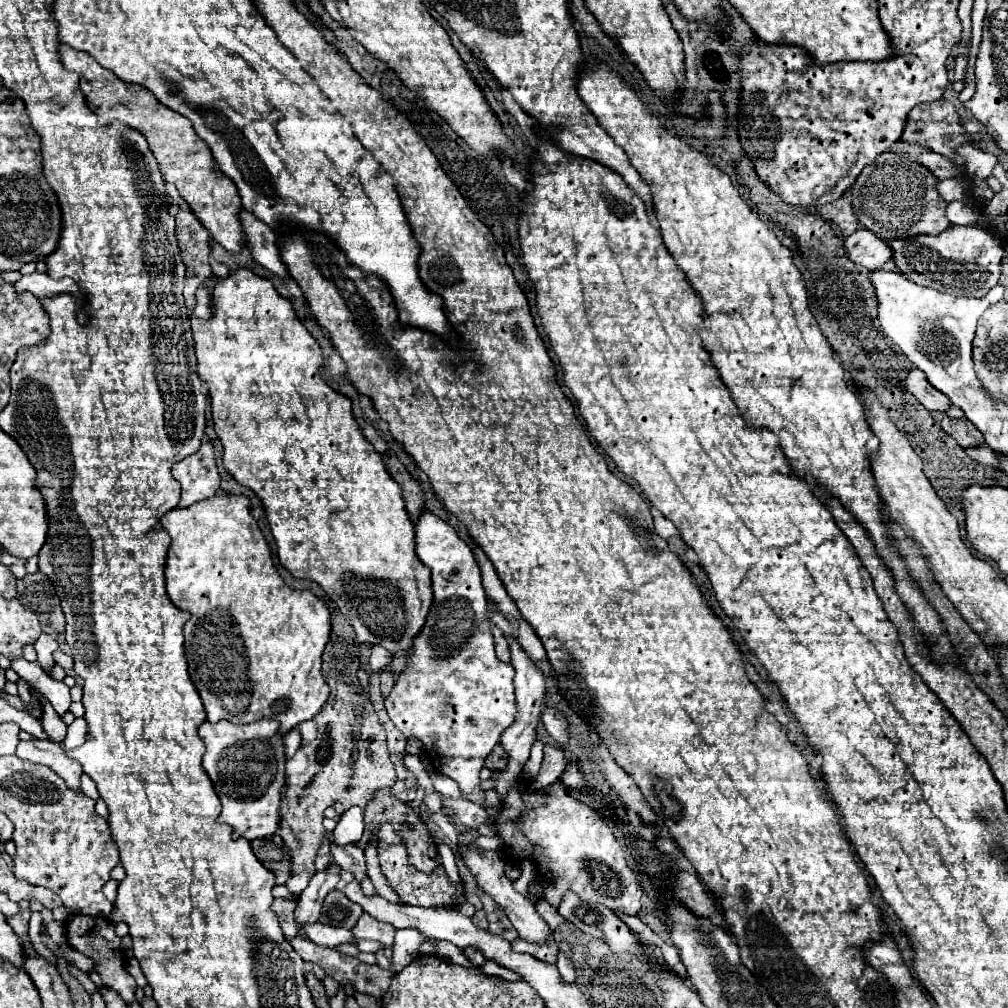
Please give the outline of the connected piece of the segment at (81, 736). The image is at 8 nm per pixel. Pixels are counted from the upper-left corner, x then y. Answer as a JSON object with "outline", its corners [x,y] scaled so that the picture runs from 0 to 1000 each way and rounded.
{"outline":[[[73,713],[71,719],[67,719],[67,729],[63,733],[63,741],[65,743],[73,743],[77,741],[79,737],[83,737],[85,733],[85,727],[87,727],[87,719],[83,717],[83,713]]]}

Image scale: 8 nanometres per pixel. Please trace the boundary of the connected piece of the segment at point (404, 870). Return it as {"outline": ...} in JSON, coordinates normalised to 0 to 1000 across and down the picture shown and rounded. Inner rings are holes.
{"outline":[[[387,816],[377,818],[375,830],[377,830],[377,838],[375,838],[377,860],[379,860],[379,866],[385,874],[385,878],[389,878],[389,882],[393,884],[397,896],[417,898],[417,900],[452,900],[454,898],[452,896],[452,880],[446,876],[440,860],[433,862],[427,868],[413,864],[405,854],[405,842],[401,836],[401,830],[397,830],[397,826]]]}

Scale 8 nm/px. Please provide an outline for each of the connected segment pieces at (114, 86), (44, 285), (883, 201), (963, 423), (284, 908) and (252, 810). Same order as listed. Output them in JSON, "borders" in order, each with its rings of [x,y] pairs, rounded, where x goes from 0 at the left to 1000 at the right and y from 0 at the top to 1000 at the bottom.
{"borders":[[[[60,45],[60,63],[67,68],[79,74],[79,88],[85,96],[87,106],[95,110],[99,124],[107,124],[111,120],[119,120],[127,126],[133,126],[143,134],[147,140],[147,148],[151,150],[153,158],[157,160],[159,172],[167,182],[173,182],[179,195],[187,201],[190,211],[196,215],[196,219],[208,229],[210,237],[216,239],[226,249],[238,249],[242,239],[240,221],[236,217],[238,211],[238,193],[234,184],[224,174],[214,174],[210,168],[210,152],[208,146],[194,134],[190,128],[190,122],[175,114],[175,110],[169,110],[163,106],[149,90],[137,83],[125,83],[109,68],[103,68],[91,55],[75,51],[67,45]]],[[[30,271],[30,273],[24,273],[14,283],[14,287],[16,287],[16,291],[30,289],[38,297],[46,297],[46,295],[62,293],[62,291],[67,291],[67,293],[71,291],[79,301],[85,299],[85,291],[79,289],[79,285],[75,285],[75,281],[71,277],[67,277],[67,275],[63,275],[63,277],[52,277],[46,271]]],[[[875,152],[861,164],[845,186],[845,205],[851,219],[875,237],[897,237],[907,233],[931,233],[942,225],[937,209],[938,199],[929,189],[929,176],[909,160],[889,152]]],[[[925,410],[925,414],[935,422],[935,426],[944,432],[952,443],[968,443],[972,439],[976,439],[976,432],[972,432],[972,428],[960,420],[960,416],[942,416],[938,410]]],[[[272,892],[272,896],[270,896],[270,904],[274,904],[278,920],[280,920],[284,930],[292,930],[296,926],[296,918],[294,918],[294,912],[292,912],[292,902],[294,902],[292,892]]],[[[258,713],[248,719],[232,719],[228,715],[202,715],[196,723],[196,729],[204,739],[200,761],[220,795],[220,807],[216,814],[232,822],[232,832],[262,832],[270,830],[276,822],[278,783],[282,779],[284,759],[282,737],[274,727],[276,721],[278,717],[274,717],[274,713]]]]}

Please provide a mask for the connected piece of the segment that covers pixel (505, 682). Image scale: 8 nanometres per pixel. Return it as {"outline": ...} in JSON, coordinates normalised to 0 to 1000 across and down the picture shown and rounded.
{"outline":[[[419,507],[411,523],[413,523],[413,535],[411,535],[413,551],[429,566],[431,598],[419,628],[411,634],[411,642],[409,642],[411,648],[405,652],[403,666],[395,672],[393,682],[383,693],[383,705],[391,715],[391,719],[403,731],[413,731],[421,737],[421,743],[435,767],[450,773],[464,795],[482,801],[480,799],[482,785],[476,783],[474,769],[476,763],[480,761],[480,753],[494,737],[498,725],[510,717],[512,711],[510,678],[508,678],[510,664],[506,658],[498,658],[490,648],[490,634],[484,616],[484,596],[478,582],[476,563],[470,557],[466,543],[452,531],[452,527],[446,521],[442,521],[437,513],[429,511],[427,507]]]}

